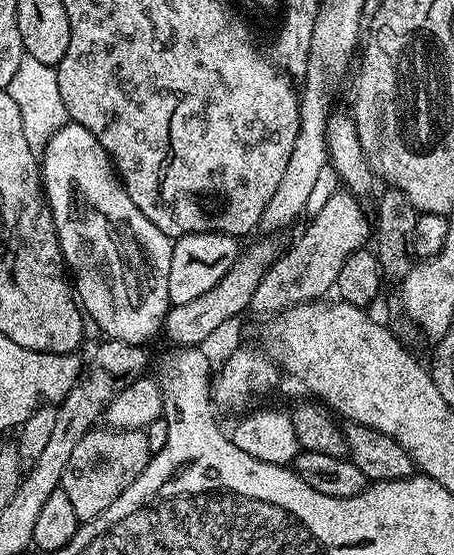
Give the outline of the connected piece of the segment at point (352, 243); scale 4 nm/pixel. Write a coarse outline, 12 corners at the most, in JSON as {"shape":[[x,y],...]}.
{"shape":[[339,189],[254,289],[272,317],[325,298],[370,239],[370,215]]}

